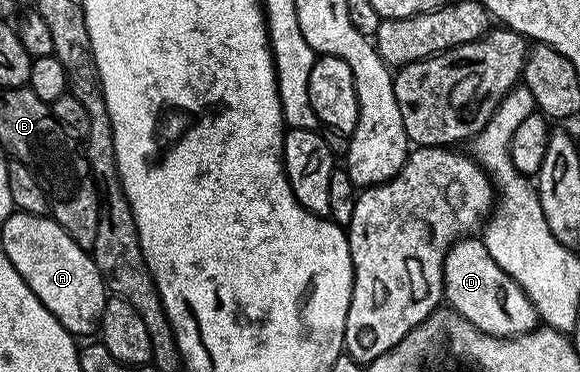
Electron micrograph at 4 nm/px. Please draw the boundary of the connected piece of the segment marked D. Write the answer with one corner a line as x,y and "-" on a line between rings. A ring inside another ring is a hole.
462,236
450,246
443,260
443,284
444,301
459,316
463,316
463,320
473,324
479,332
490,334
493,338
513,338
517,334
527,333
538,325
537,309
533,307
523,288
519,288
519,284
515,284
515,280
511,280
511,276
507,276
507,272
503,272
499,264
495,264
495,260
491,260
480,237

